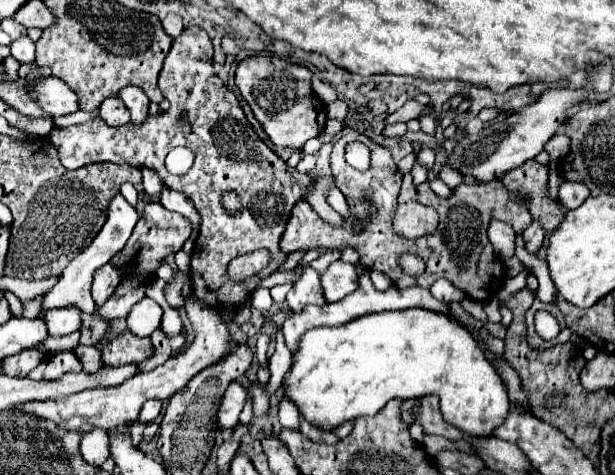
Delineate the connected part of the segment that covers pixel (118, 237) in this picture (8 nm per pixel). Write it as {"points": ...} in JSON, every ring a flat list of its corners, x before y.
{"points":[[118,193,110,205,108,205,108,219,104,223,104,227,100,229,100,233,94,237,94,241,90,243,90,247,86,247,78,257,74,257,70,261,70,265,64,269,64,273,60,275,58,283,46,291,42,295,42,305,40,305,40,315,38,319,42,319,46,315,46,311,50,309,62,309,62,307,78,307,82,313,94,315,96,313,96,303,90,295,90,287,92,287,92,275,100,265,106,265,106,261,110,261,110,257,114,257,114,253,118,253,122,249,122,245,126,245,128,237,132,235,132,229,136,225,136,221,140,219,138,211]]}

